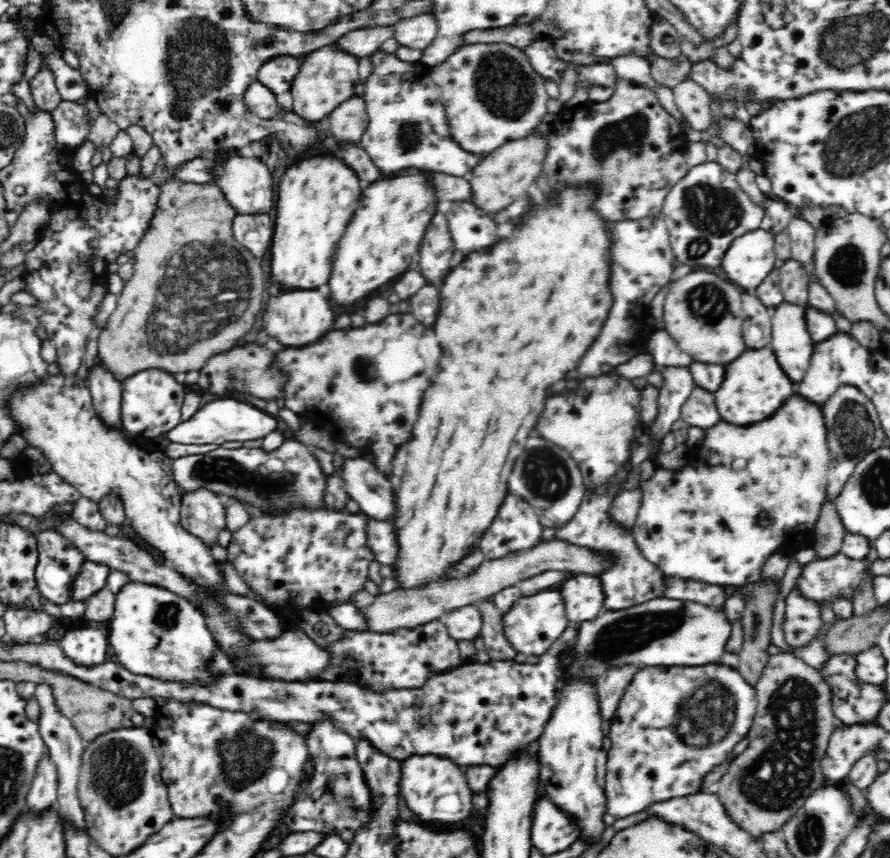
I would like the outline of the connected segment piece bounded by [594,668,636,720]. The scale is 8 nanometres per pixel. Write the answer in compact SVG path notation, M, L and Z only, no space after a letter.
M632 668L611 669L599 678L594 695L598 699L598 709L603 720L611 720L614 717L618 704L624 696L624 690L628 688L634 674L636 670Z

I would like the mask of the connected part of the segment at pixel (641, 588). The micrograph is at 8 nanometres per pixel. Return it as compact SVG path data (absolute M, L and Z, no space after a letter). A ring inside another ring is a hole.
M628 462L619 478L612 482L610 486L606 486L606 490L598 490L598 492L586 490L583 503L580 504L580 508L578 508L574 518L563 528L555 529L555 538L559 540L578 544L578 546L586 546L591 549L600 549L600 551L607 552L607 554L610 551L614 553L614 568L612 570L608 569L599 575L600 579L602 579L604 595L606 595L604 606L611 611L632 608L639 604L644 604L648 600L662 598L664 597L664 592L668 590L668 579L666 579L665 574L639 553L631 533L621 530L621 528L618 528L609 520L609 508L617 496L618 490L620 490L618 486L622 482L627 481L631 471L632 464Z

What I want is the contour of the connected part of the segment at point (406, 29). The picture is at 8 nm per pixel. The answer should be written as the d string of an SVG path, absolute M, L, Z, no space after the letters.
M424 14L400 20L391 27L391 37L399 46L410 50L424 50L436 36L437 25L435 14Z

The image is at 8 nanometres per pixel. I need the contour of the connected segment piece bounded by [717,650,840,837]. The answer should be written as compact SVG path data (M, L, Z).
M785 650L783 653L770 655L754 688L758 712L751 732L748 732L748 748L730 762L727 771L719 780L717 795L730 817L746 832L759 837L765 832L780 832L788 820L804 807L804 802L807 802L814 792L831 784L824 775L822 760L831 737L840 726L840 720L835 717L833 686L818 669L808 666L792 652Z

